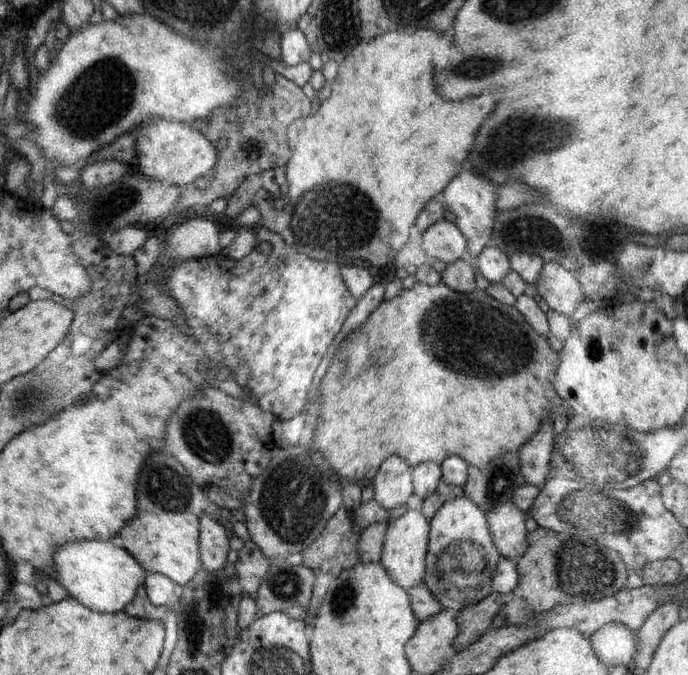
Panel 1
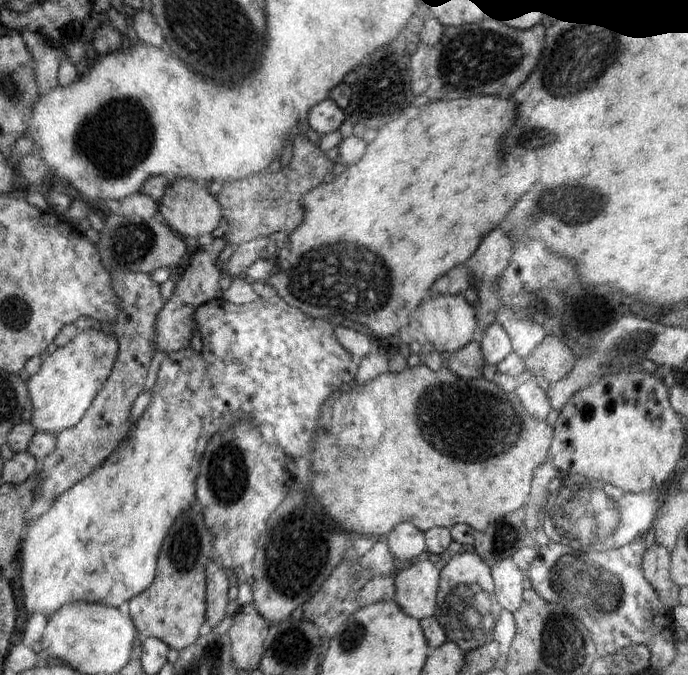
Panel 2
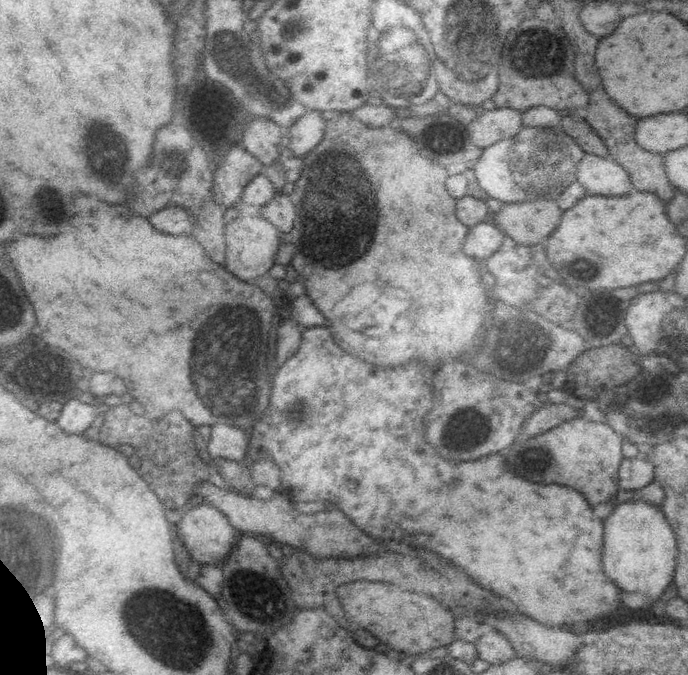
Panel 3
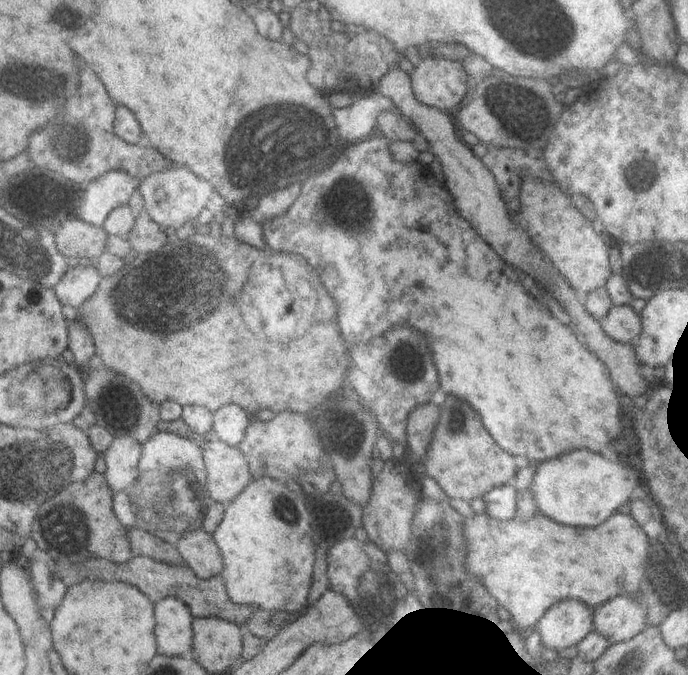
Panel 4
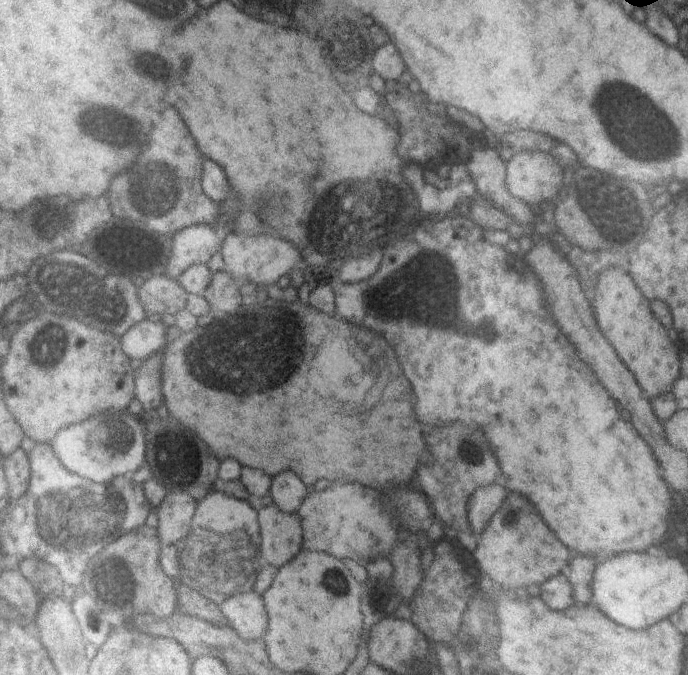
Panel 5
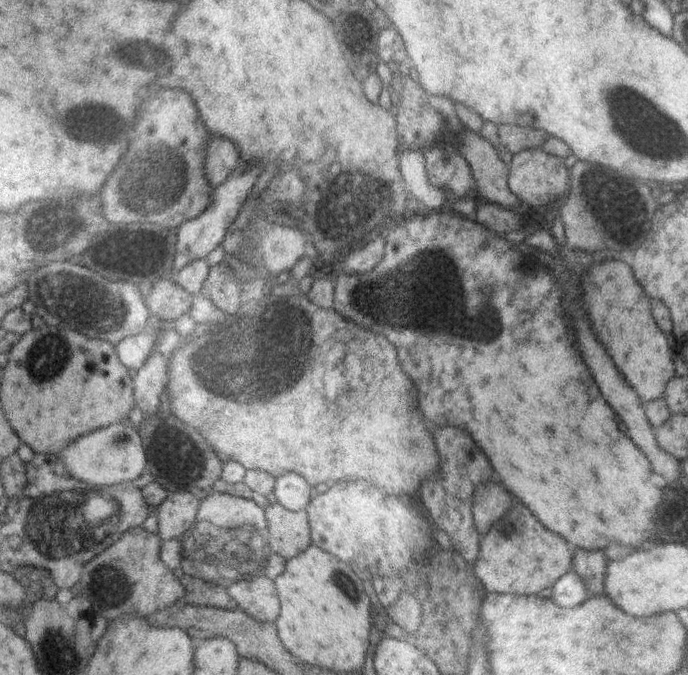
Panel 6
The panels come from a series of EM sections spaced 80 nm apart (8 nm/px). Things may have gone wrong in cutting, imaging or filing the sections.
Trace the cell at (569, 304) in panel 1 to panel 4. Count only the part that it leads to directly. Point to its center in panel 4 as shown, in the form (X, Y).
(76, 239)

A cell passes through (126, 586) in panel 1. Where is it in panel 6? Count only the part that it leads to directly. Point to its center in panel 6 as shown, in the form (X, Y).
(650, 582)

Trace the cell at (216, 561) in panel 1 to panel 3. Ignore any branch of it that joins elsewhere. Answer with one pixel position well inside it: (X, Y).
(549, 417)

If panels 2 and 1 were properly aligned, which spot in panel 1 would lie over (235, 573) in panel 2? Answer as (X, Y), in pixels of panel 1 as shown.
(228, 519)

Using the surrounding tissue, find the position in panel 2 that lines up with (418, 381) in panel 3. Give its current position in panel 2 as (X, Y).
(284, 444)

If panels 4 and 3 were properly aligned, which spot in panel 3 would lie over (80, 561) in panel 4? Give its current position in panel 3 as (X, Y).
(575, 60)

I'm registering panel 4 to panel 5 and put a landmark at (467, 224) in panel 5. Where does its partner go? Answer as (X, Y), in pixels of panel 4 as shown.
(383, 141)

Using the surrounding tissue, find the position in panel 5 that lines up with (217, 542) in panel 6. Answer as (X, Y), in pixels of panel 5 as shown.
(211, 550)

